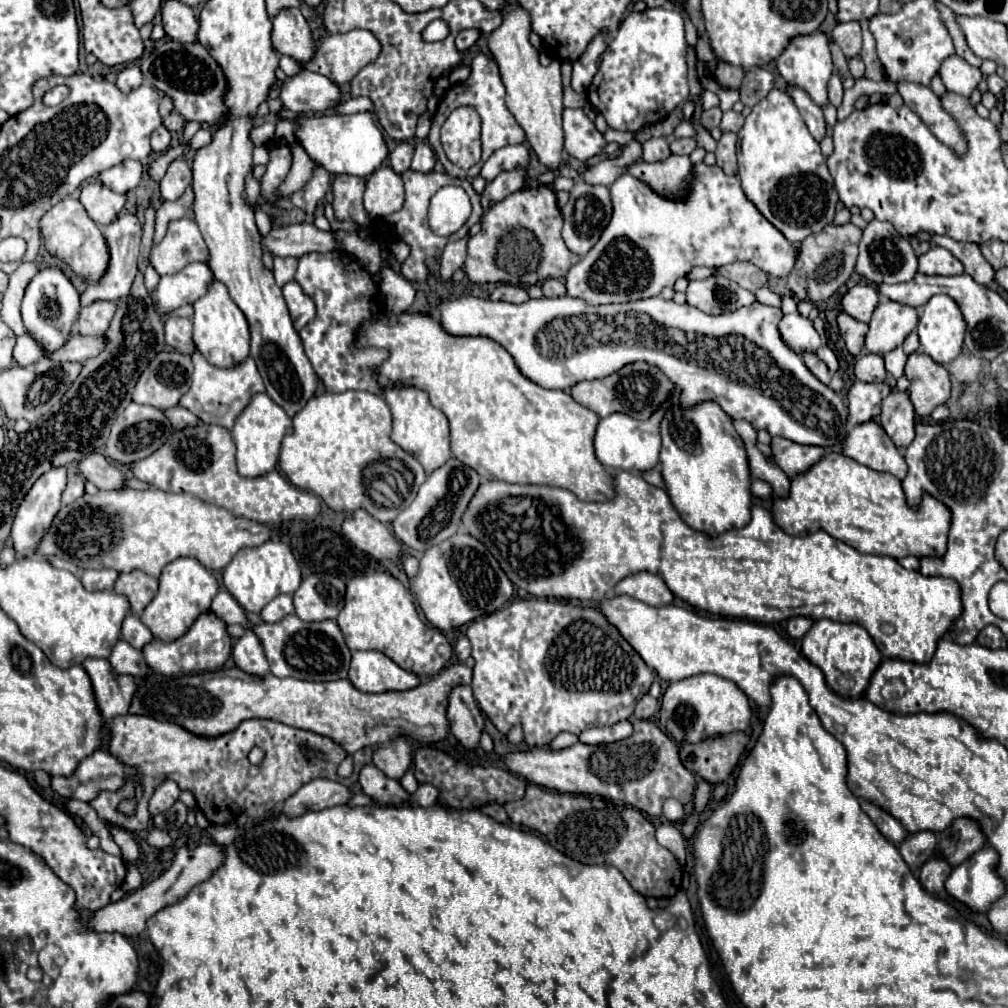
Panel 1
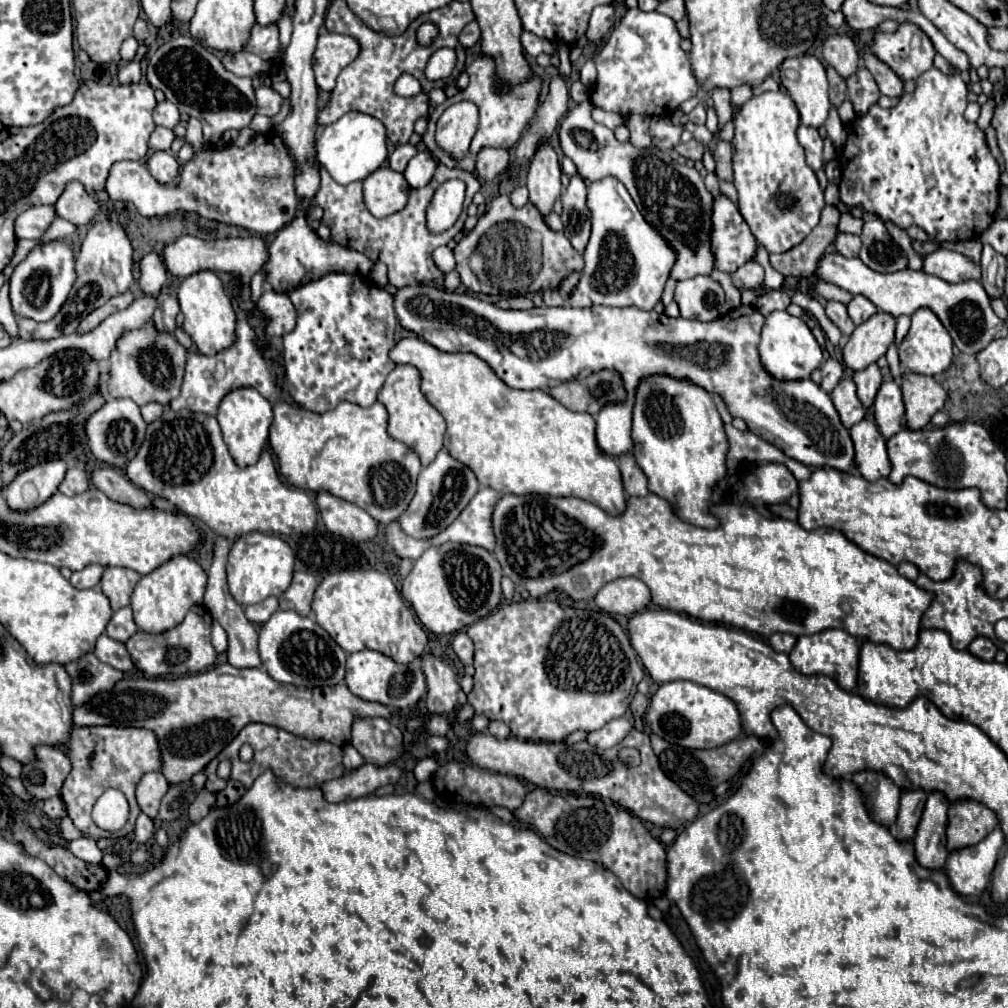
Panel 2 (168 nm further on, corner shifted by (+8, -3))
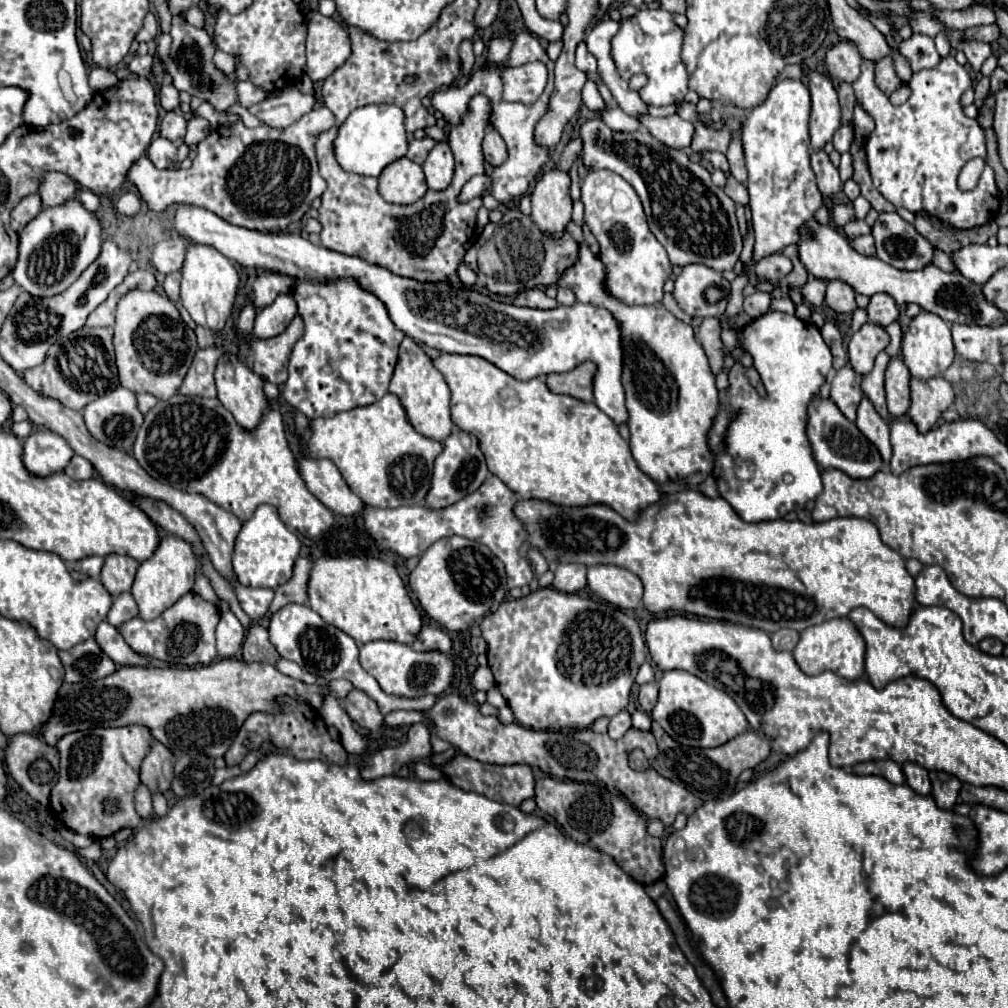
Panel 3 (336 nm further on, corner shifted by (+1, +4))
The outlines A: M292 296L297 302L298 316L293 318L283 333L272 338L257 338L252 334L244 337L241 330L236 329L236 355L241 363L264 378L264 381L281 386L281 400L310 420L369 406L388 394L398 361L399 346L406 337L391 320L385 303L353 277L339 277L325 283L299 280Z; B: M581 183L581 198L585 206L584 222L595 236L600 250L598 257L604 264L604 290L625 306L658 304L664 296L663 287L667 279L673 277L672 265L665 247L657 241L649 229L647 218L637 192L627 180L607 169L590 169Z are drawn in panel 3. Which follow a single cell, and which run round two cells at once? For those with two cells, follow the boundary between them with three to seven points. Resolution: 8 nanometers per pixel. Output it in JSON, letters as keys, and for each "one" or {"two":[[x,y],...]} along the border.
{"A":{"two":[[298,314],[303,324],[303,331],[291,347],[286,363],[287,376],[281,386]]},"B":"one"}

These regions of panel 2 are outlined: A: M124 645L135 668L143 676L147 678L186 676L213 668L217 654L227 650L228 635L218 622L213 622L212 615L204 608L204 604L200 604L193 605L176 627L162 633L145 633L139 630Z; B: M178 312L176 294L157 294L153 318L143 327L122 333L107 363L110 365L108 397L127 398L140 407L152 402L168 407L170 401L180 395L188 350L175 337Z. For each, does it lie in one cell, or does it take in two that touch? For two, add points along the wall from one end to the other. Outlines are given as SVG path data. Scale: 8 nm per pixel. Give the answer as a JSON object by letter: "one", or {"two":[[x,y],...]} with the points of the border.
{"A":{"two":[[213,622],[210,628],[210,642],[216,654]]},"B":{"two":[[153,319],[154,325],[160,331],[174,332]]}}

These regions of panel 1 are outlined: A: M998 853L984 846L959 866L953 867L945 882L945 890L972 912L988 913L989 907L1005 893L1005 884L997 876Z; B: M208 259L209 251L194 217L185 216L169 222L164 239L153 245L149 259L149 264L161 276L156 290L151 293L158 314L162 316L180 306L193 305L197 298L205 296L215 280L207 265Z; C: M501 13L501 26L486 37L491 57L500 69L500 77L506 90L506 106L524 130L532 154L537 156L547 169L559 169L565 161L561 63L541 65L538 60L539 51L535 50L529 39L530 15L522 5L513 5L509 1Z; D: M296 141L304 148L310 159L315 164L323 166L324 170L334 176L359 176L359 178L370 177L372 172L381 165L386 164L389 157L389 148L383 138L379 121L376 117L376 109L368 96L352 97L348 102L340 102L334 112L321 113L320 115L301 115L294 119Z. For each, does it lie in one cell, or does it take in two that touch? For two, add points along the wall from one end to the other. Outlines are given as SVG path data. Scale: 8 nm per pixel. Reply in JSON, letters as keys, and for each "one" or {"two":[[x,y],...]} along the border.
{"A":"one","B":{"two":[[206,263],[204,261],[193,261],[176,273],[161,276]]},"C":"one","D":{"two":[[334,112],[348,114],[368,111],[375,117]]}}

